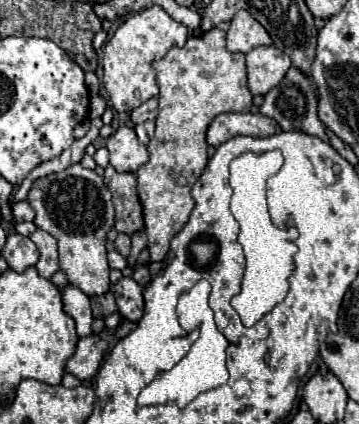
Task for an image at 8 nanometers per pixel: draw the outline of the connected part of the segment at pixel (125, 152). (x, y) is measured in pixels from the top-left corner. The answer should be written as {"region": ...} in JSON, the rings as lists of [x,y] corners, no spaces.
{"region":[[[120,126],[108,140],[106,148],[110,152],[110,164],[116,172],[136,172],[148,162],[148,150],[136,138],[134,128]]]}

